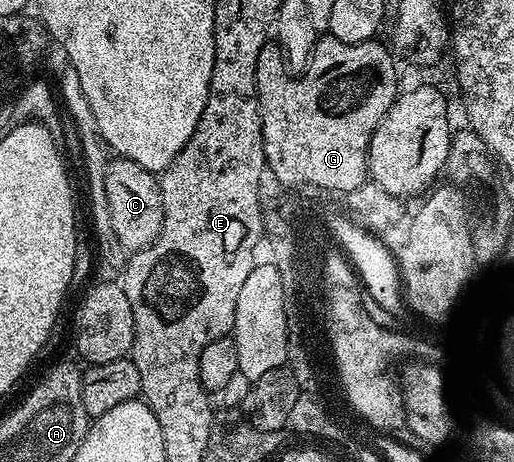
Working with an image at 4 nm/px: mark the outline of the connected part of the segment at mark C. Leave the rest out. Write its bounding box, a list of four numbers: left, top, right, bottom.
[104,156,162,252]

